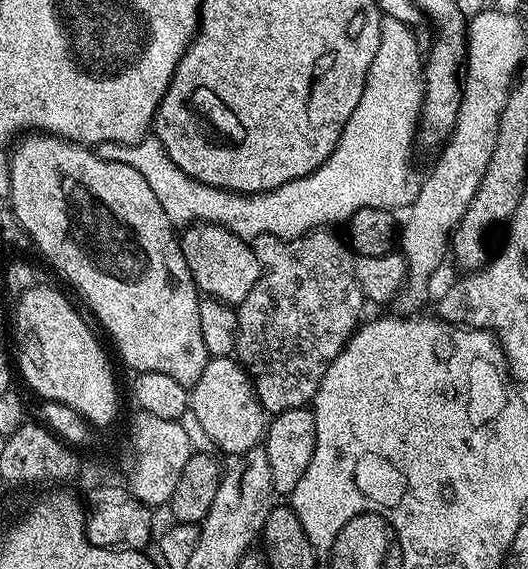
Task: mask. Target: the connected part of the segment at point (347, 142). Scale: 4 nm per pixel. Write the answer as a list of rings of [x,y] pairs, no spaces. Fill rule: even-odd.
[[[381,16],[380,42],[374,54],[374,63],[370,63],[370,71],[366,75],[366,87],[362,91],[362,99],[358,99],[358,107],[354,107],[354,115],[346,119],[346,127],[334,147],[334,151],[310,175],[286,183],[277,189],[265,193],[228,193],[224,189],[215,189],[195,181],[186,175],[170,159],[155,136],[149,135],[137,145],[119,145],[118,143],[102,143],[95,146],[94,152],[104,161],[126,163],[134,167],[150,183],[154,195],[162,203],[162,211],[171,219],[173,226],[187,227],[193,223],[220,225],[245,239],[254,239],[258,235],[274,235],[281,239],[303,237],[306,233],[319,230],[321,227],[332,227],[335,221],[347,223],[354,211],[362,211],[362,207],[387,209],[407,207],[418,195],[421,174],[416,174],[412,166],[412,144],[418,141],[420,108],[424,102],[424,61],[422,49],[416,42],[411,28],[393,17]]]

